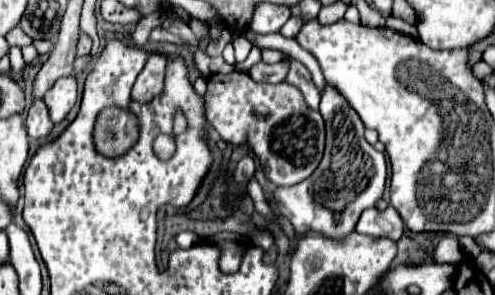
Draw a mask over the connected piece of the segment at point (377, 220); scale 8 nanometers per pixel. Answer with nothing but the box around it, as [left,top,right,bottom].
[355,206,405,240]

